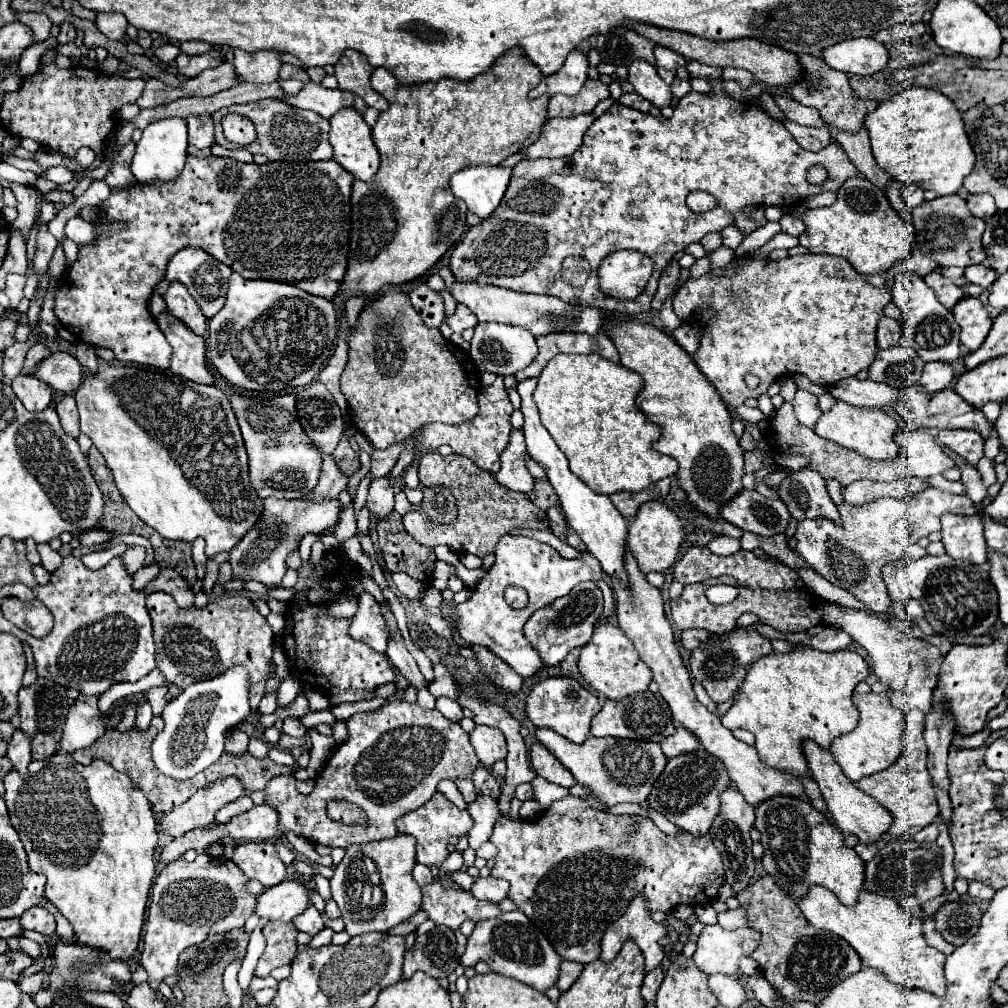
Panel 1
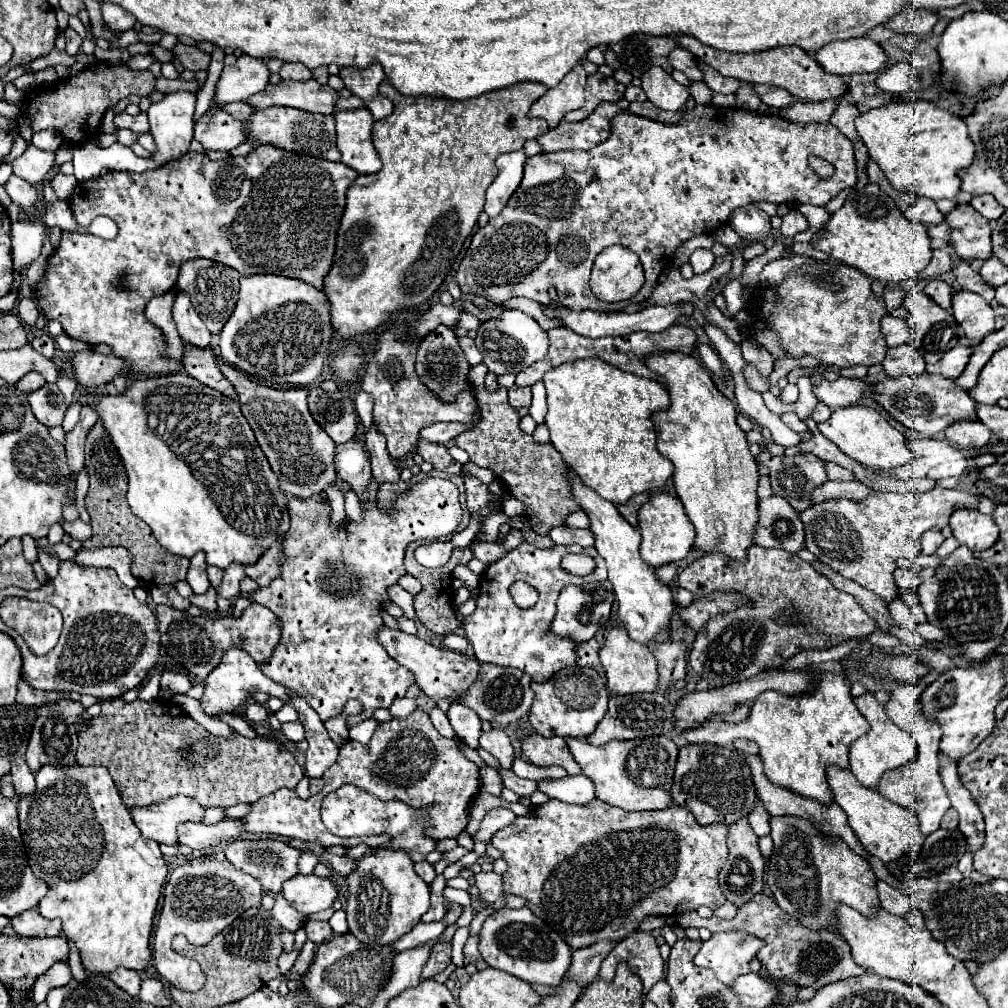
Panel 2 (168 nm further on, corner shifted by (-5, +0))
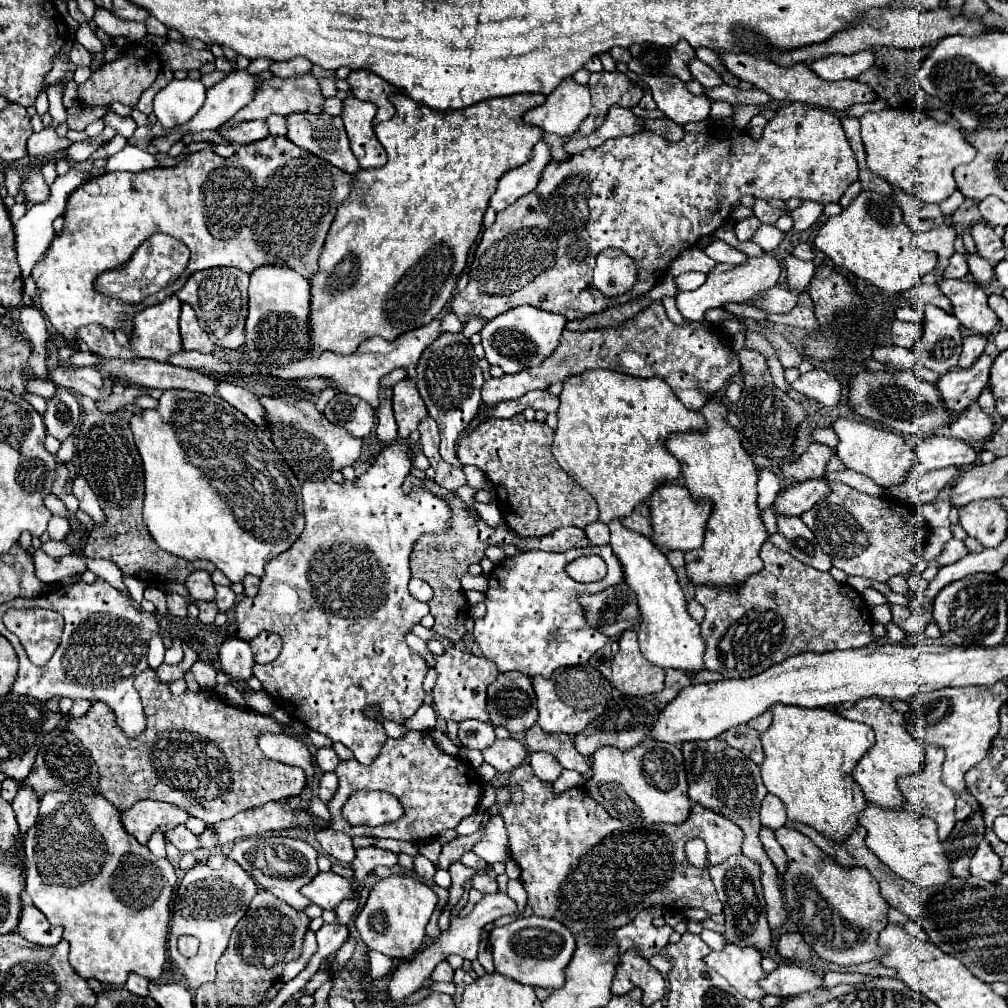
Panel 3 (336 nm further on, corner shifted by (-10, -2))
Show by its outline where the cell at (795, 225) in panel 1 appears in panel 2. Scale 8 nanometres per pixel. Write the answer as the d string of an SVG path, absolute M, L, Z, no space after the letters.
M790 211L788 215L782 217L782 227L780 227L780 233L784 237L794 237L796 233L808 229L808 221L806 217L800 213L800 211Z

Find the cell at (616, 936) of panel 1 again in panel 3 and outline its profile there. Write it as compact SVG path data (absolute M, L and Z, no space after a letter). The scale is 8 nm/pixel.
M627 949L627 953L621 955L621 961L617 965L611 993L613 995L625 995L633 987L641 987L644 1007L651 1007L655 1001L663 999L665 995L665 979L663 975L649 965L649 961L639 955L639 949Z

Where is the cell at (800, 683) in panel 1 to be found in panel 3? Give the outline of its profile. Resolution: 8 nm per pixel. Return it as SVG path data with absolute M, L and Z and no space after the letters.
M777 703L771 707L771 713L771 727L761 733L765 751L761 775L767 791L785 803L791 821L803 821L829 839L845 839L855 829L857 815L867 803L851 771L867 749L873 747L873 729L849 721L827 707L805 708Z

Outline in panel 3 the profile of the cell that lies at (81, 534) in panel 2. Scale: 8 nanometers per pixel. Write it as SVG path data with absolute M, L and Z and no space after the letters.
M49 495L47 499L45 499L45 507L53 513L53 515L61 515L61 517L69 517L69 513L67 513L67 507L65 507L65 503L57 497L57 495Z

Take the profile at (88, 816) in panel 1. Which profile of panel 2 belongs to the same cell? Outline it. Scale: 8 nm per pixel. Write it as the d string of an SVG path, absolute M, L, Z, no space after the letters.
M46 765L36 773L36 785L34 797L18 801L18 815L28 865L48 885L48 893L40 899L38 911L46 919L62 919L62 933L74 941L86 971L112 973L120 965L134 971L146 969L152 959L152 921L168 875L158 843L140 835L106 767L74 765L68 769L52 769Z

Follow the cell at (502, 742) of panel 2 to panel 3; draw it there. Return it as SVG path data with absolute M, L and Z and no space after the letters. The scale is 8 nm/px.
M497 739L491 747L483 751L485 763L493 765L501 773L509 773L523 763L527 757L525 745L517 739Z

